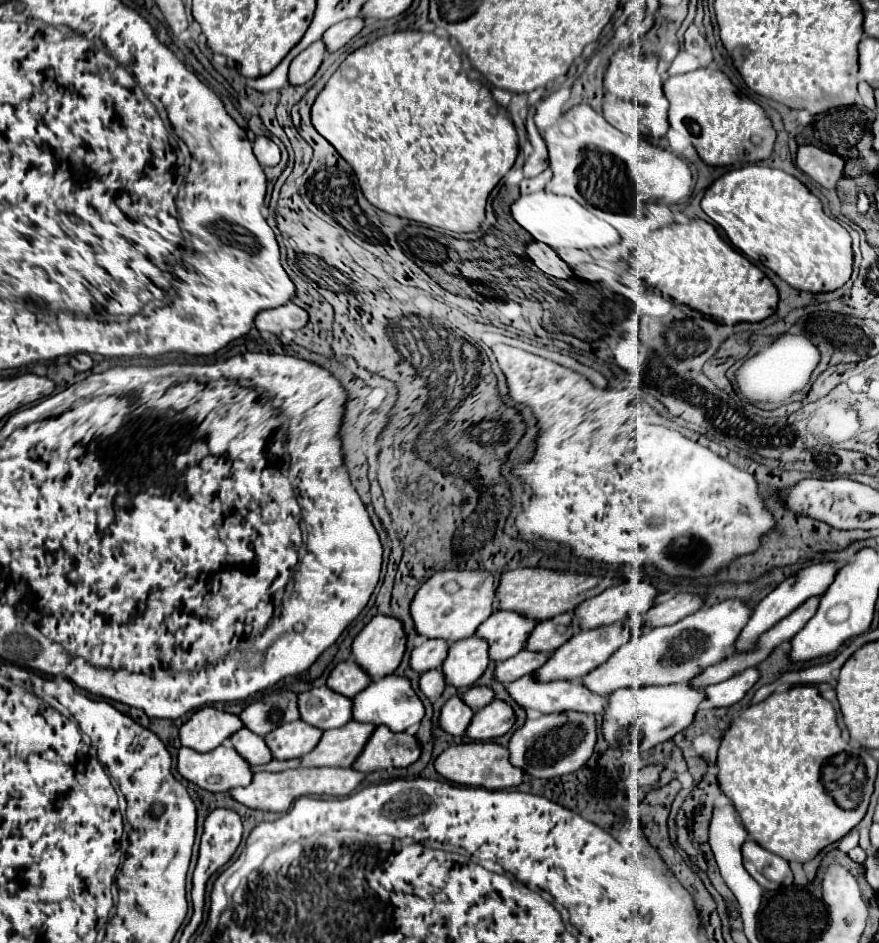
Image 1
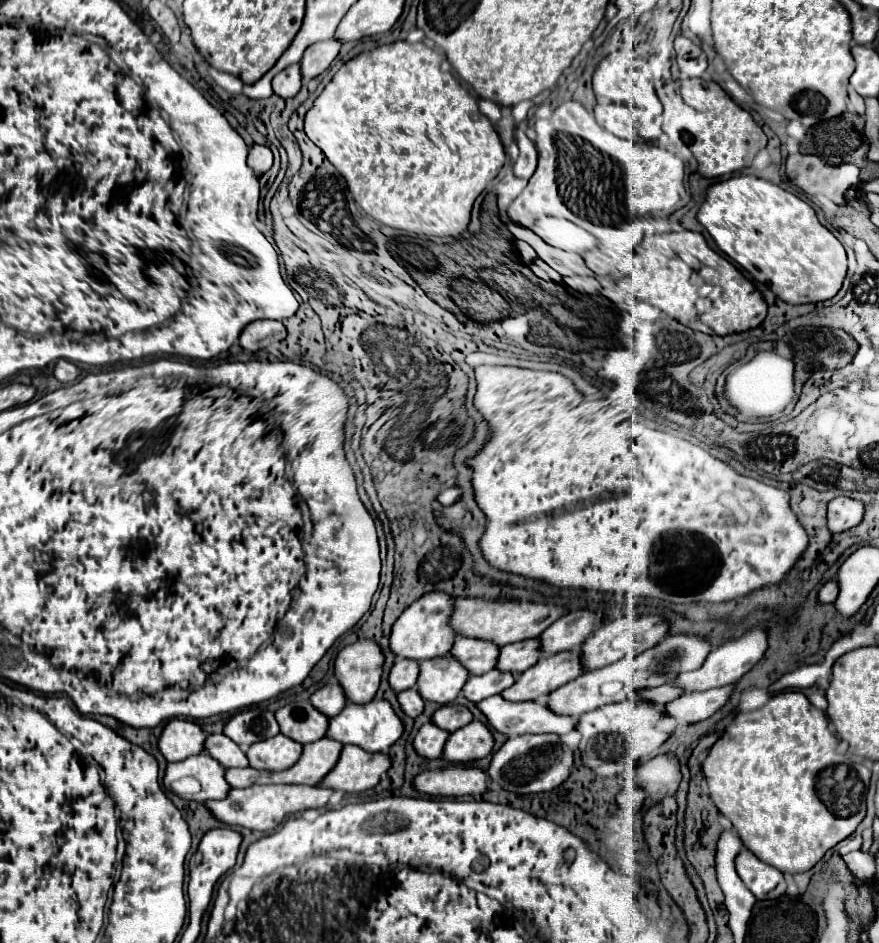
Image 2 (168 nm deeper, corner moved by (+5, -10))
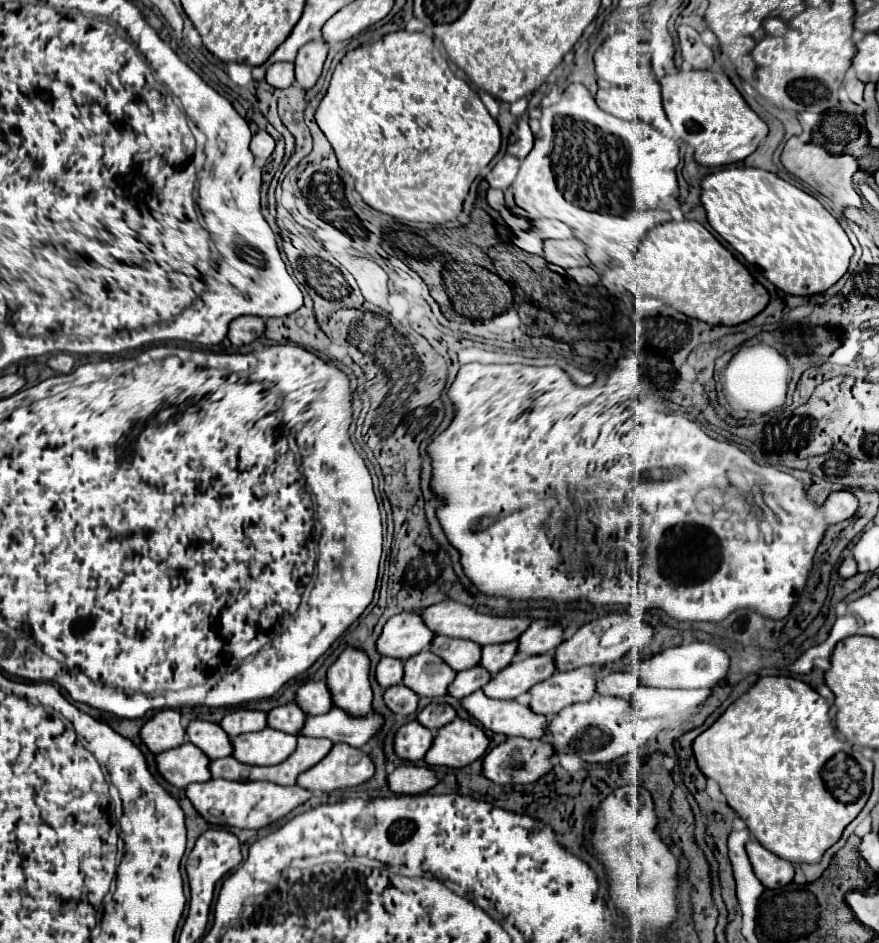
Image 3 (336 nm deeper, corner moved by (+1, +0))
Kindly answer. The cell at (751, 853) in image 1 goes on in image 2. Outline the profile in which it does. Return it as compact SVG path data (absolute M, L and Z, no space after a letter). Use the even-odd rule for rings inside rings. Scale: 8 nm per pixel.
M742 848L736 858L736 870L742 882L748 886L748 890L756 896L757 900L768 900L782 896L787 884L784 884L784 876L774 866L760 862L750 850Z

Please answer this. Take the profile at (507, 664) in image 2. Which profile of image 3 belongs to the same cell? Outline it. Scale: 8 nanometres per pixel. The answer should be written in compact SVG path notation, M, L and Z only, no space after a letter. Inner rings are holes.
M508 642L508 644L490 644L488 648L482 648L482 666L488 668L492 674L498 674L504 670L508 664L518 654L518 642Z

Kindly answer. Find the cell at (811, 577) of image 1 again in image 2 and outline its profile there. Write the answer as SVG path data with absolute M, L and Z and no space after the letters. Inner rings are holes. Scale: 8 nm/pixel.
M754 628L754 630L746 632L742 638L724 642L718 648L714 648L700 668L696 668L692 672L678 674L674 684L680 686L684 692L704 692L704 690L710 690L710 688L734 684L764 656L764 652L766 652L766 632L764 632L764 628Z

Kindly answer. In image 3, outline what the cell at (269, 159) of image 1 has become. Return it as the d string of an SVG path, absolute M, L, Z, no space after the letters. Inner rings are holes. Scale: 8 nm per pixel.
M260 130L250 142L250 150L258 158L258 162L264 162L274 152L274 138L268 132Z

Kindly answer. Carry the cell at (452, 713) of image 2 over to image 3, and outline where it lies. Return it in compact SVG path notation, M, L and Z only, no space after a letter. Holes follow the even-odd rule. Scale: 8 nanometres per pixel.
M428 704L420 714L418 714L418 722L424 724L430 730L438 730L446 724L450 724L456 718L456 710L450 704Z

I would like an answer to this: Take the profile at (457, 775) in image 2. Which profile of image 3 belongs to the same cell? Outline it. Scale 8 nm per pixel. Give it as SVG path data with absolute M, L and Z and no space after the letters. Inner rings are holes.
M402 764L388 774L390 790L396 794L422 794L440 782L438 774L430 766Z

